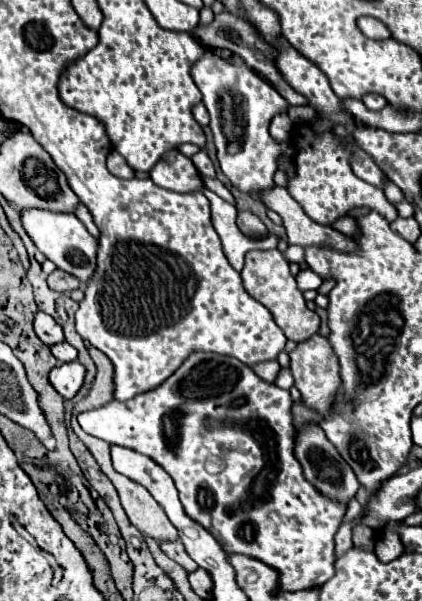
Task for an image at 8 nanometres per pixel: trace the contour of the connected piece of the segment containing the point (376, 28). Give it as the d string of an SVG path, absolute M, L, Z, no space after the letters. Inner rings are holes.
M370 16L358 18L358 28L362 30L364 36L368 36L372 40L386 40L386 38L390 38L390 30L380 20L370 18Z

